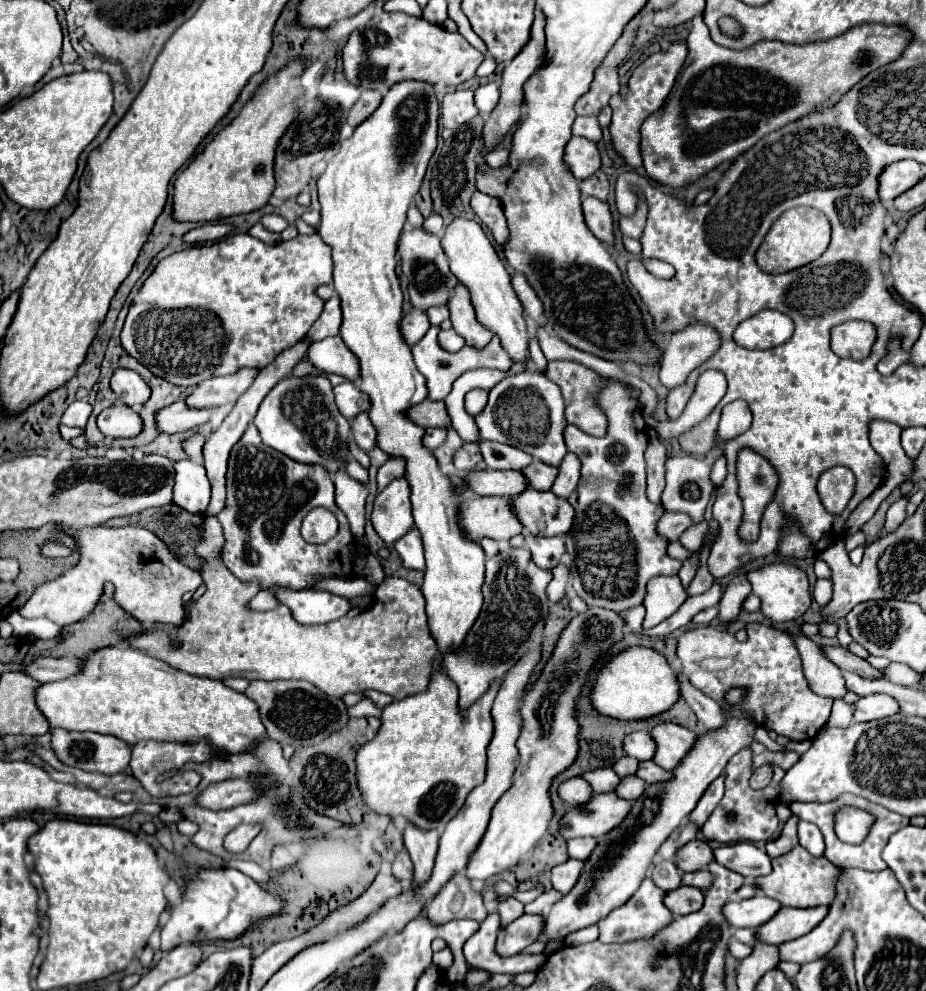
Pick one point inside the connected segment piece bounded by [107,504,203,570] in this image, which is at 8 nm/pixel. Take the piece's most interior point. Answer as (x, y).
(181, 531)

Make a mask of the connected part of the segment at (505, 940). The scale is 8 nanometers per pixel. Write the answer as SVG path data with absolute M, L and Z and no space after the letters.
M523 914L511 924L503 926L497 936L497 952L501 956L513 956L533 944L543 932L545 918L539 914Z

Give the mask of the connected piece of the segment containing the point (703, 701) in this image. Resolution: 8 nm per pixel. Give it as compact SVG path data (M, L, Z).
M677 674L679 680L679 692L681 698L691 706L691 710L697 714L697 718L705 724L705 730L713 730L723 726L723 714L721 708L715 700L711 700L709 696L705 696L703 692L699 692L683 674Z

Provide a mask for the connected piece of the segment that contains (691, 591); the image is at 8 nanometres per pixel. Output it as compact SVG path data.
M703 546L703 548L701 548L701 568L697 570L695 578L691 580L691 584L689 584L689 586L687 586L687 590L685 590L689 596L703 594L703 592L705 592L705 590L709 590L709 588L711 588L711 584L713 584L713 576L709 574L707 564L705 564L707 556L709 556L709 546Z

